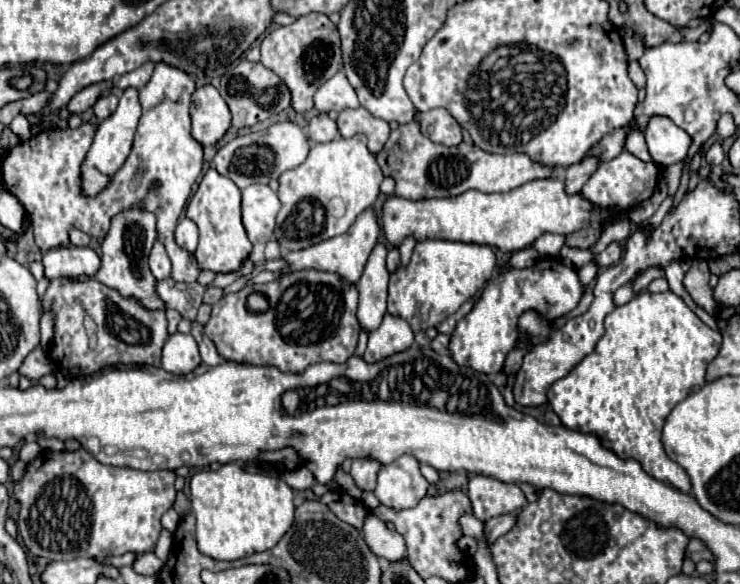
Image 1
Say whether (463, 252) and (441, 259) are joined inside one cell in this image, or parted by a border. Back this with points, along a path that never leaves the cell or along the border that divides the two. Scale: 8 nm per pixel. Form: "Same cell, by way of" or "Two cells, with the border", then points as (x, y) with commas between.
Same cell, by way of (452, 257)

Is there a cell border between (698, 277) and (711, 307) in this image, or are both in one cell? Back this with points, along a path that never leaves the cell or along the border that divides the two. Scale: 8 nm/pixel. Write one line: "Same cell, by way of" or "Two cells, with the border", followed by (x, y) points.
Same cell, by way of (701, 292)

